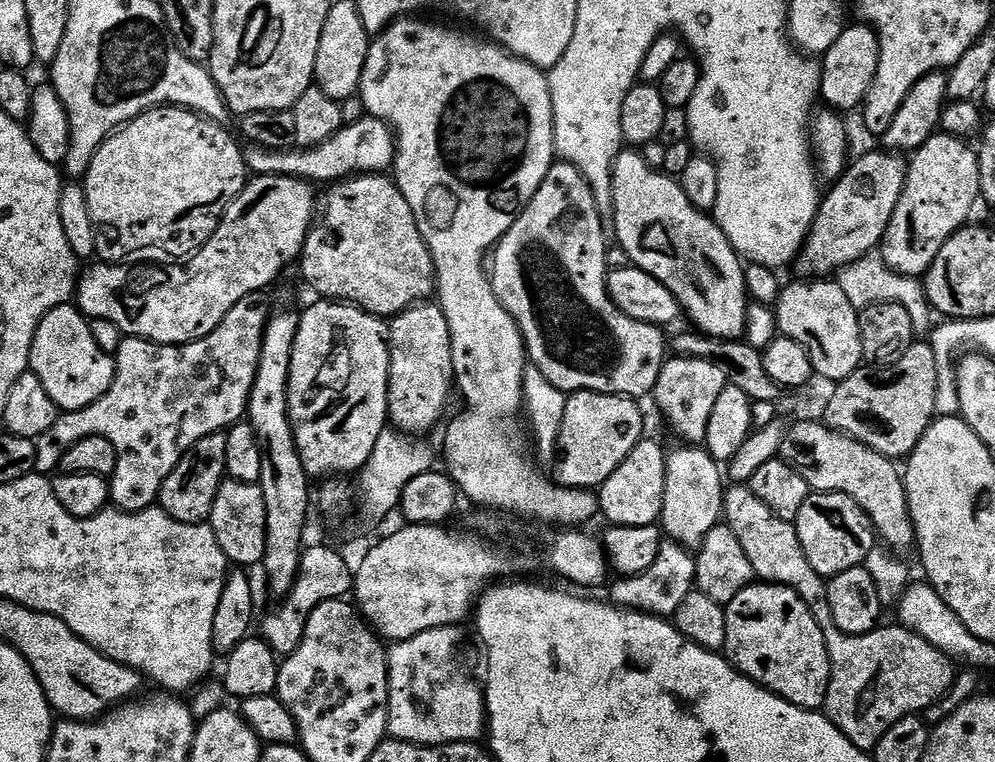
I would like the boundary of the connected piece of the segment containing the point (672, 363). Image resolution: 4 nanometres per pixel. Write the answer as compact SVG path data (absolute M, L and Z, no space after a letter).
M688 357L665 359L664 368L654 389L654 397L660 403L666 419L681 436L681 441L692 446L700 446L707 441L711 414L714 412L718 396L729 385L726 374L705 360L691 360Z

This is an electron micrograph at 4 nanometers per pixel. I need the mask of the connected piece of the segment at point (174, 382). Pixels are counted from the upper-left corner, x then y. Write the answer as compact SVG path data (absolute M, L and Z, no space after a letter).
M248 302L238 307L229 314L223 322L216 327L208 336L200 340L194 340L190 344L181 344L179 346L169 346L166 344L154 344L148 340L140 340L138 337L129 336L121 339L118 359L116 360L116 382L112 389L98 401L97 404L91 404L88 408L83 408L80 412L69 412L61 415L57 419L56 425L48 431L48 435L39 441L36 454L35 471L40 474L52 474L57 471L56 463L60 460L64 448L71 444L76 444L79 440L84 440L87 436L105 436L107 443L118 453L118 463L116 465L115 475L110 480L110 500L113 505L121 512L146 512L149 511L159 501L156 494L157 490L162 490L164 484L172 476L172 472L185 459L184 455L189 455L190 450L195 449L201 442L207 441L207 436L212 436L215 432L223 433L234 424L241 423L245 419L248 410L248 400L252 397L252 388L255 386L256 376L260 370L260 355L264 352L264 334L270 321L270 312L267 312L260 304Z

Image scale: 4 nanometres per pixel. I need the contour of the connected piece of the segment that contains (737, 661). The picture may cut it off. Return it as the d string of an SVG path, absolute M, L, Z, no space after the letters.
M760 582L742 589L726 605L724 613L726 642L723 651L736 671L743 672L757 686L794 706L824 708L832 677L828 643L814 614L795 590Z

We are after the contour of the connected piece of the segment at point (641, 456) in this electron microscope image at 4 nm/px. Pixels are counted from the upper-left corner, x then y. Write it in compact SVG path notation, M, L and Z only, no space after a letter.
M641 439L639 446L598 492L602 516L620 528L648 528L660 520L660 512L664 509L668 457L658 441L648 439Z

